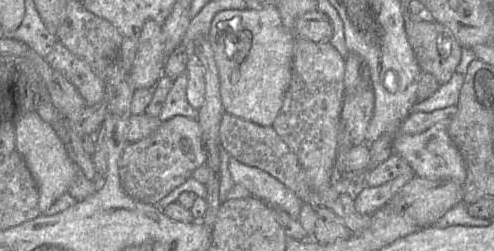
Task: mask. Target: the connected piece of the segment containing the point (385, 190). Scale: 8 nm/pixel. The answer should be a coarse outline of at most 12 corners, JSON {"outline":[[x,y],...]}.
{"outline":[[413,170],[380,186],[360,187],[355,209],[373,215],[415,176]]}

